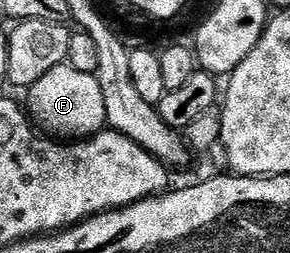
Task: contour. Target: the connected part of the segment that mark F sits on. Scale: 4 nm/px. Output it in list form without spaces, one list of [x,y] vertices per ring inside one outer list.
[[[64,63],[48,69],[45,75],[41,75],[41,79],[37,80],[26,90],[25,95],[27,95],[27,105],[25,104],[26,112],[33,118],[34,124],[44,134],[50,135],[52,138],[86,139],[94,137],[96,133],[104,132],[107,123],[105,98],[101,95],[101,83],[97,83],[94,73],[73,71],[71,65]]]

